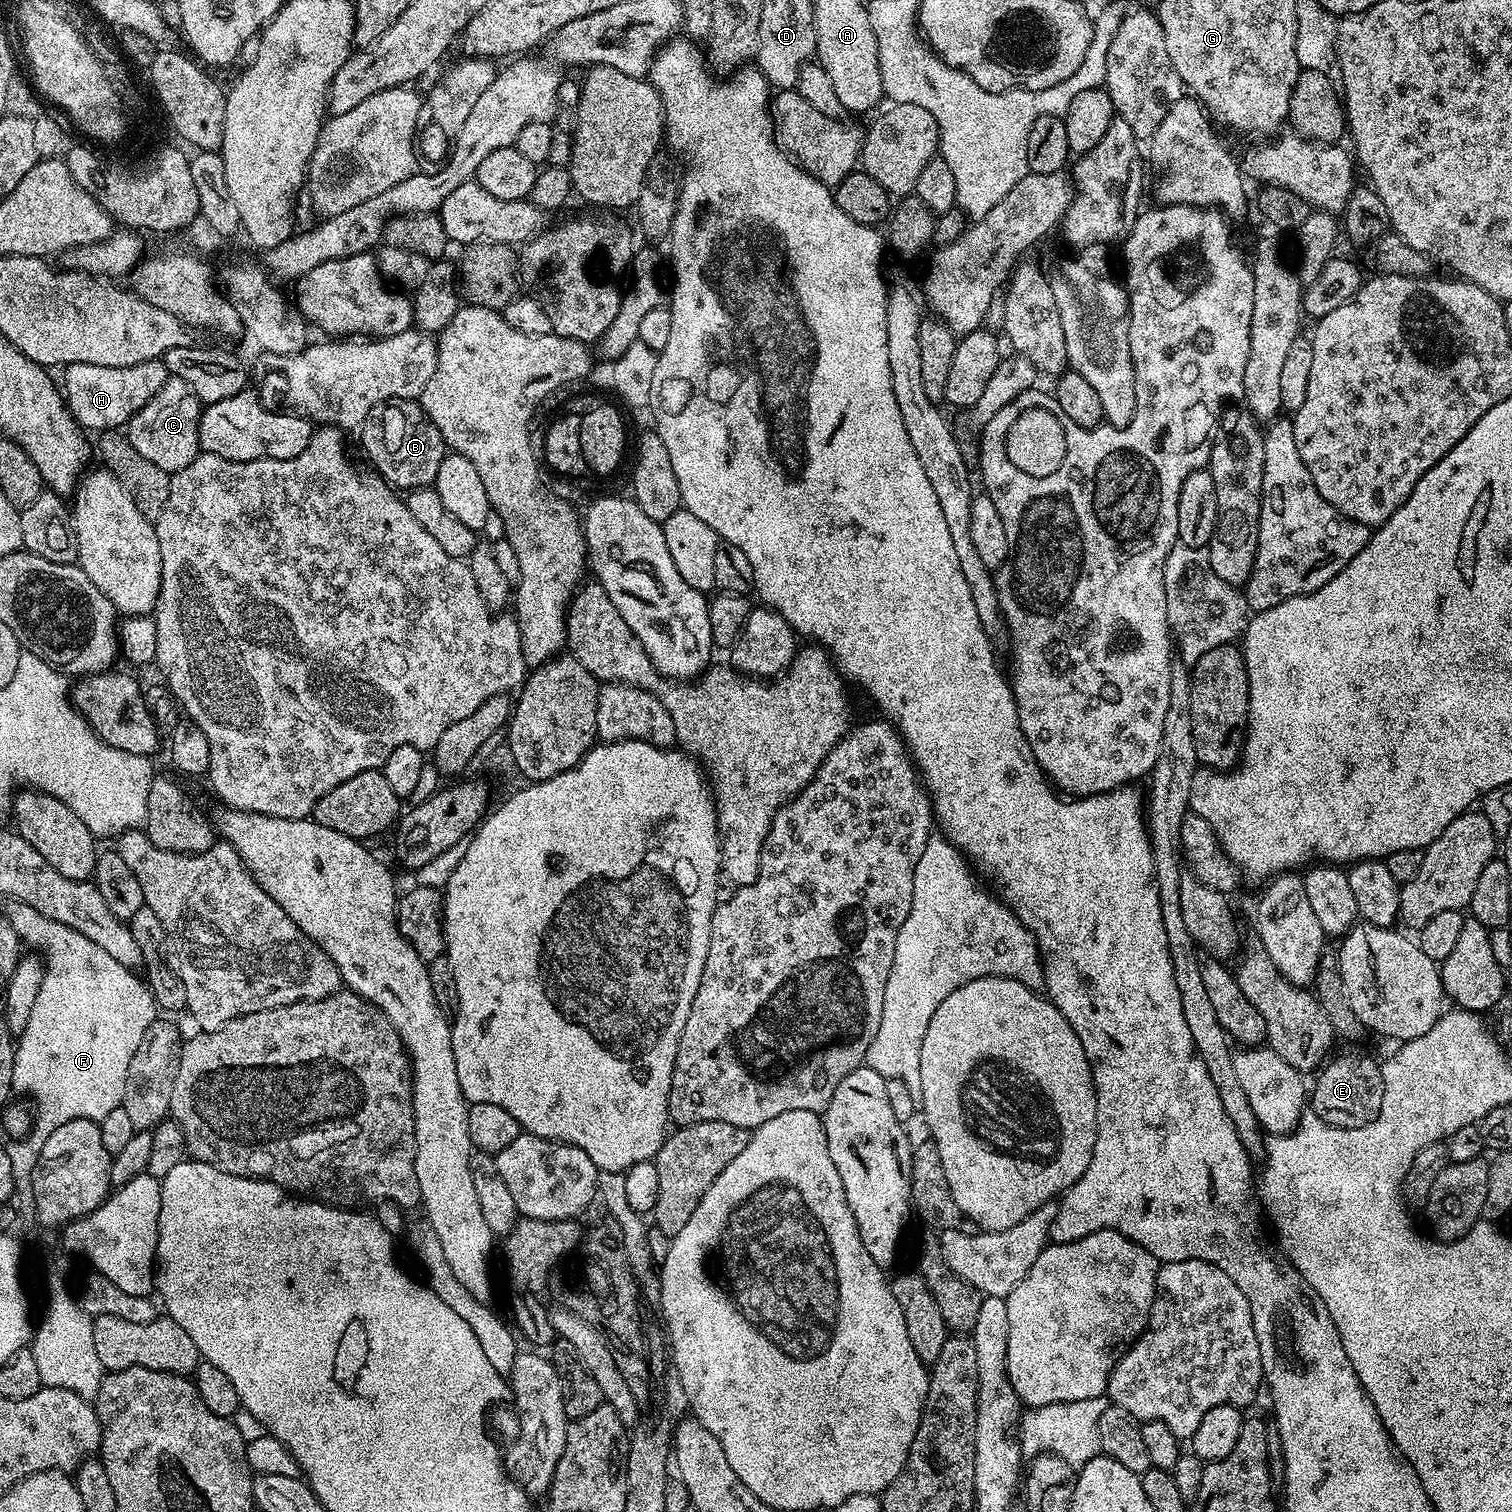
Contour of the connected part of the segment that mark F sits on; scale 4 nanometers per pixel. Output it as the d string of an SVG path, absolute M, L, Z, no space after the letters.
M19 902L11 906L13 908L6 912L9 922L23 943L39 953L44 962L41 989L38 990L30 1022L15 1045L16 1065L12 1071L13 1093L27 1098L34 1105L32 1129L27 1136L13 1139L12 1144L7 1145L16 1187L10 1205L21 1221L32 1222L36 1220L36 1203L30 1177L42 1154L42 1146L46 1146L46 1138L50 1138L58 1126L66 1126L66 1122L74 1122L78 1118L99 1122L110 1114L110 1110L123 1105L126 1074L132 1065L134 1050L138 1050L146 1030L157 1019L158 1009L147 983L126 966L114 962L102 946L94 946L86 934L78 934L78 930L70 930L70 926L62 926L62 922L54 922L54 918L46 918L34 910L34 906Z

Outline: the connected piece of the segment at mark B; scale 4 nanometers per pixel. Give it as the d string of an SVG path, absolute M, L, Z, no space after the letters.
M388 400L374 406L366 414L358 429L360 444L373 464L375 471L393 489L411 490L433 487L438 478L438 466L446 455L446 445L442 434L430 422L424 407L416 400Z

